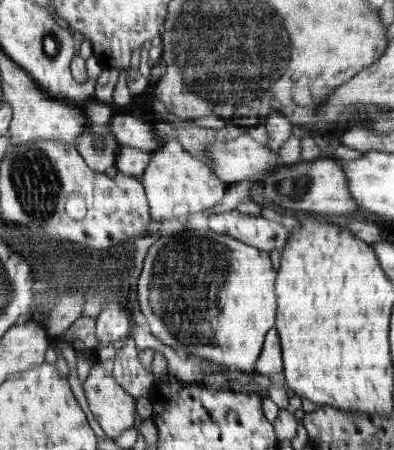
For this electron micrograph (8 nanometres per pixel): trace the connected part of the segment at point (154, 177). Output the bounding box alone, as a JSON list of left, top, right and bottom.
[141,139,226,226]

